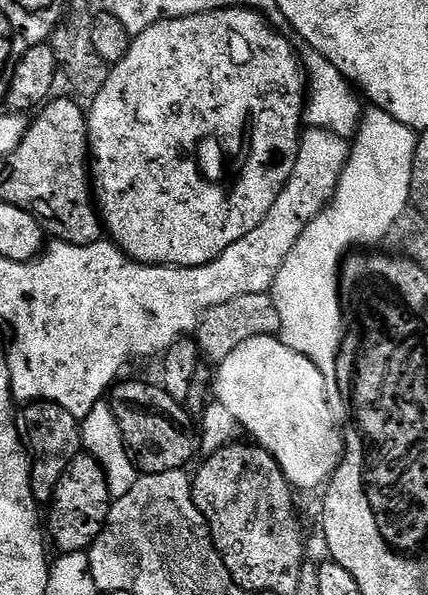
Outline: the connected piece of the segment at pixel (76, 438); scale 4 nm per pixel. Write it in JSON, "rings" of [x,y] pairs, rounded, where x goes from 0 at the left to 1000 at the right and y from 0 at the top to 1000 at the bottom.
{"rings":[[[72,676],[51,687],[42,701],[44,731],[72,770],[72,829],[84,847],[117,849],[133,824],[133,810],[152,797],[161,776],[187,765],[194,753],[194,729],[187,708],[161,689],[138,679]]]}

